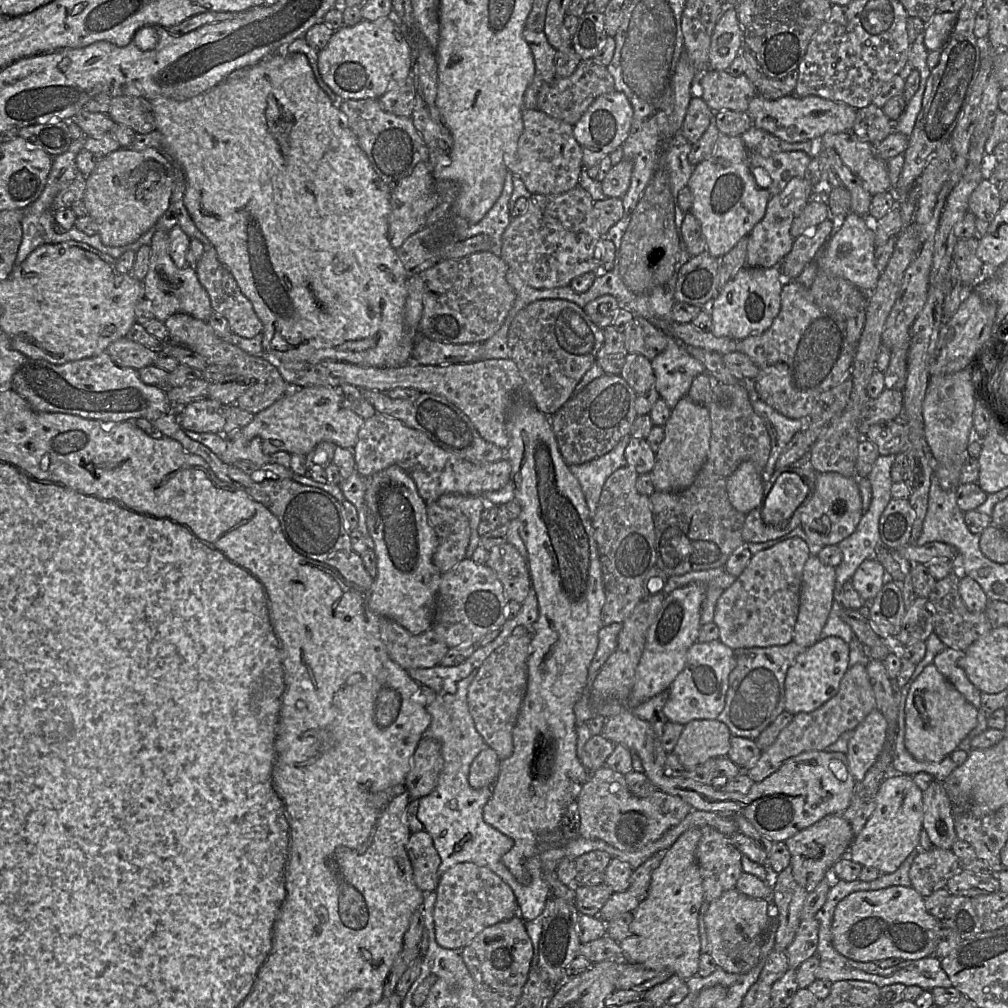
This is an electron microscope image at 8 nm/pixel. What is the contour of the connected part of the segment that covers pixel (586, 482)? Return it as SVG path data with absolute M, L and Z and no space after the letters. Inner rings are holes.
M626 435L605 455L580 465L569 466L570 471L581 485L591 524L607 478L619 468L627 465L625 448L630 439L631 435Z

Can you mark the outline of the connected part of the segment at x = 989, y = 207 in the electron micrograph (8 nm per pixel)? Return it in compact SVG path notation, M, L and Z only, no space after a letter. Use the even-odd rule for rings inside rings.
M985 177L969 199L969 212L976 218L991 224L1002 207L999 185Z

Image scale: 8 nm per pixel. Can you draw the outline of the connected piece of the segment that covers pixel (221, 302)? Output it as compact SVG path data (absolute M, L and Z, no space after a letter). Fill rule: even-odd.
M212 245L211 248L204 251L195 270L199 282L209 295L213 311L228 321L233 334L250 339L262 333L263 324L255 313L253 305L241 292L230 271L219 261L217 252Z

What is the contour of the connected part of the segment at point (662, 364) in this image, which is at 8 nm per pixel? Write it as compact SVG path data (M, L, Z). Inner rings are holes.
M668 336L666 348L650 362L655 375L654 387L671 410L682 397L688 395L693 379L699 374L708 373L704 365L692 357L682 343L671 336Z

